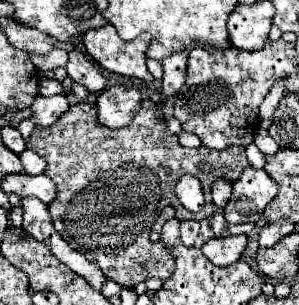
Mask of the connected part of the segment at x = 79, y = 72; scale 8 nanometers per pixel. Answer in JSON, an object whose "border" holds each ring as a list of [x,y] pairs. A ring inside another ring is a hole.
{"border":[[[78,50],[70,52],[70,60],[66,64],[66,70],[68,70],[68,76],[76,84],[82,84],[90,94],[98,94],[108,86],[108,80],[100,74],[100,70],[94,66],[94,62]]]}

